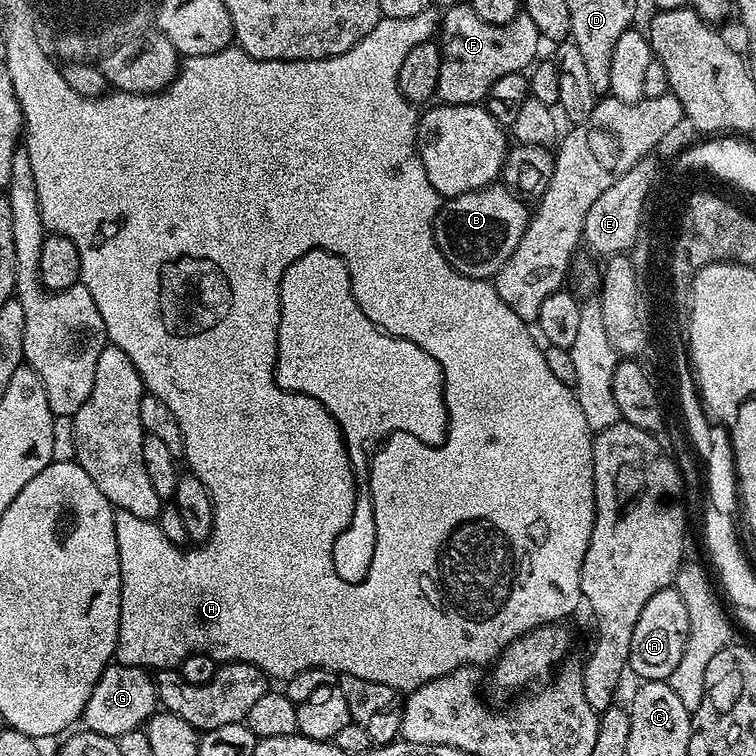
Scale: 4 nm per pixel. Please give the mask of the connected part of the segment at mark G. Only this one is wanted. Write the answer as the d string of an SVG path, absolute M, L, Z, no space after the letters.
M113 662L104 669L84 707L82 724L89 732L121 736L148 723L158 711L155 679L145 669Z

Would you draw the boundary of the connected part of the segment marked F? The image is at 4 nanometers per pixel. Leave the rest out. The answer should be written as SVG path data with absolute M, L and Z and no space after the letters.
M464 2L442 12L438 20L438 43L441 57L436 96L446 104L478 104L487 101L490 86L498 78L511 72L524 72L541 55L542 38L538 26L526 15L516 15L509 24L491 24L482 22L471 3Z

